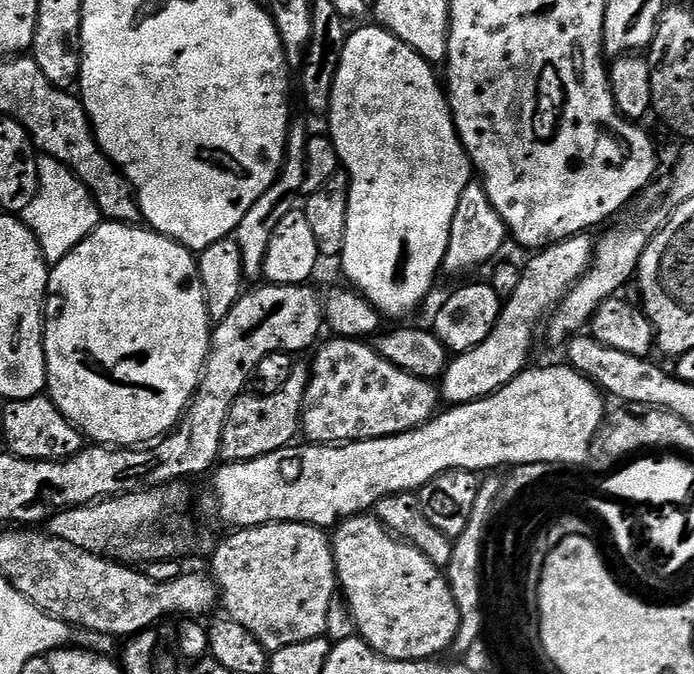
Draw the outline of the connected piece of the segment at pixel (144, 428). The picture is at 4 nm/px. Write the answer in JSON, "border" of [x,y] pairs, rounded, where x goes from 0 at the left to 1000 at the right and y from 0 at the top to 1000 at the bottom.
{"border":[[[146,329],[114,365],[101,371],[95,383],[89,383],[89,389],[73,393],[68,438],[81,439],[81,469],[71,467],[63,476],[63,536],[69,556],[66,586],[75,592],[78,602],[84,602],[86,613],[138,662],[193,665],[218,660],[241,647],[258,629],[277,595],[294,552],[294,540],[300,534],[300,518],[305,513],[305,487],[294,447],[284,381],[254,356],[246,356],[231,344],[220,344],[212,335]]]}

